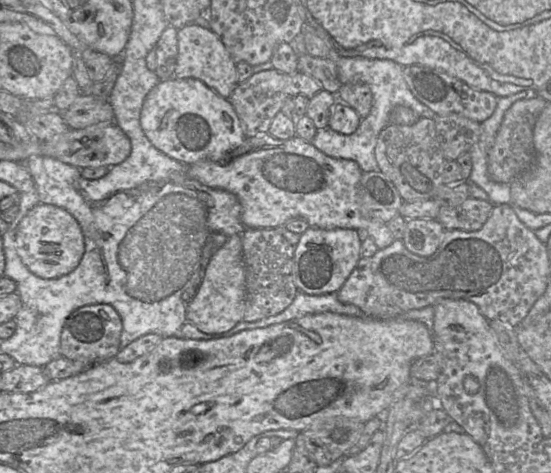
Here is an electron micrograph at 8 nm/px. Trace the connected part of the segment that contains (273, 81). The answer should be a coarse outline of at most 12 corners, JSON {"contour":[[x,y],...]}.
{"contour":[[272,68],[239,84],[229,101],[246,138],[268,134],[287,99],[321,84]]}

